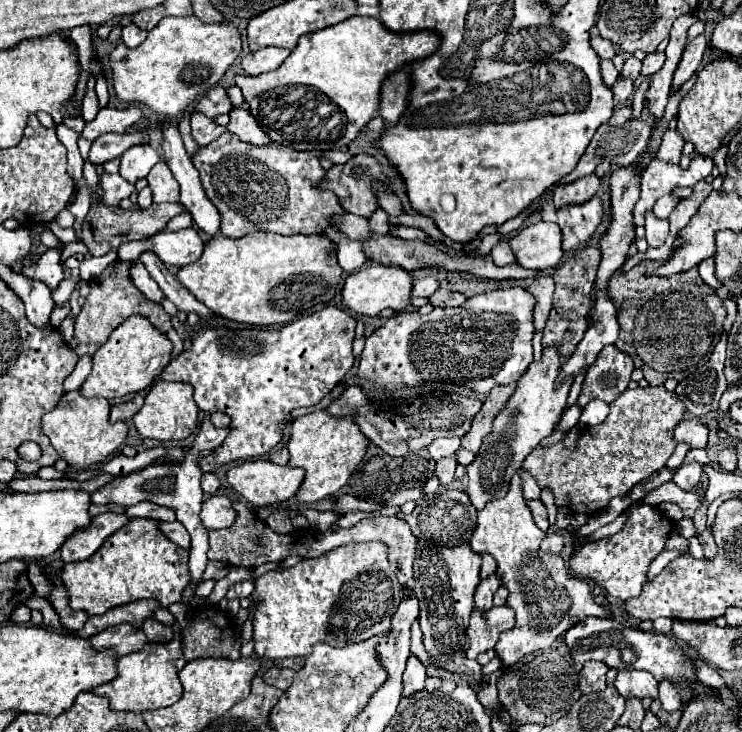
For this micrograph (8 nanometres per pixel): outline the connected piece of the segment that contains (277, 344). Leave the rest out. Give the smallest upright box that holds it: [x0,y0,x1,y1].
[160,307,356,471]

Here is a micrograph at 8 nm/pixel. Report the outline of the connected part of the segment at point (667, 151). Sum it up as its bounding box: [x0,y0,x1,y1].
[656,129,684,163]

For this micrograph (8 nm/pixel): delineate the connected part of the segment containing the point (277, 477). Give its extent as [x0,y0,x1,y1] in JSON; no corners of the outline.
[226,459,306,507]

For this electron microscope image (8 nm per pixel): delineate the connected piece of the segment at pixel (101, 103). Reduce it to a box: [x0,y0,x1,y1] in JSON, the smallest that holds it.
[96,75,108,109]

